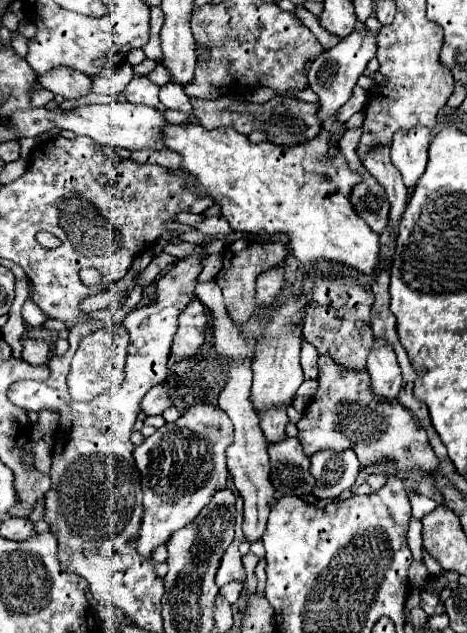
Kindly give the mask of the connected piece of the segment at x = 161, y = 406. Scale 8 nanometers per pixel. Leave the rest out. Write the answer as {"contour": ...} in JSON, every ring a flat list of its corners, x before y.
{"contour":[[168,377,154,385,142,399,140,403,140,409,146,413,146,415,162,415,168,407,172,407,172,397,170,397,170,383,168,383]]}

